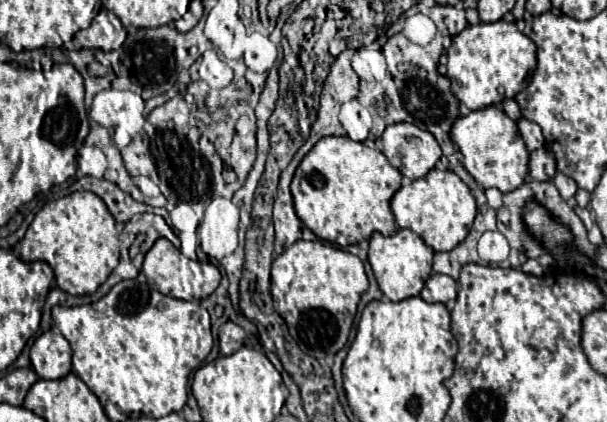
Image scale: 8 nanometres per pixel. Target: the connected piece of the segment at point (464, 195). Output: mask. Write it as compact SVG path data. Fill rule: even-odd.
M432 169L426 177L402 185L390 201L398 227L412 229L434 251L452 251L468 235L476 215L476 203L468 185L452 171Z

